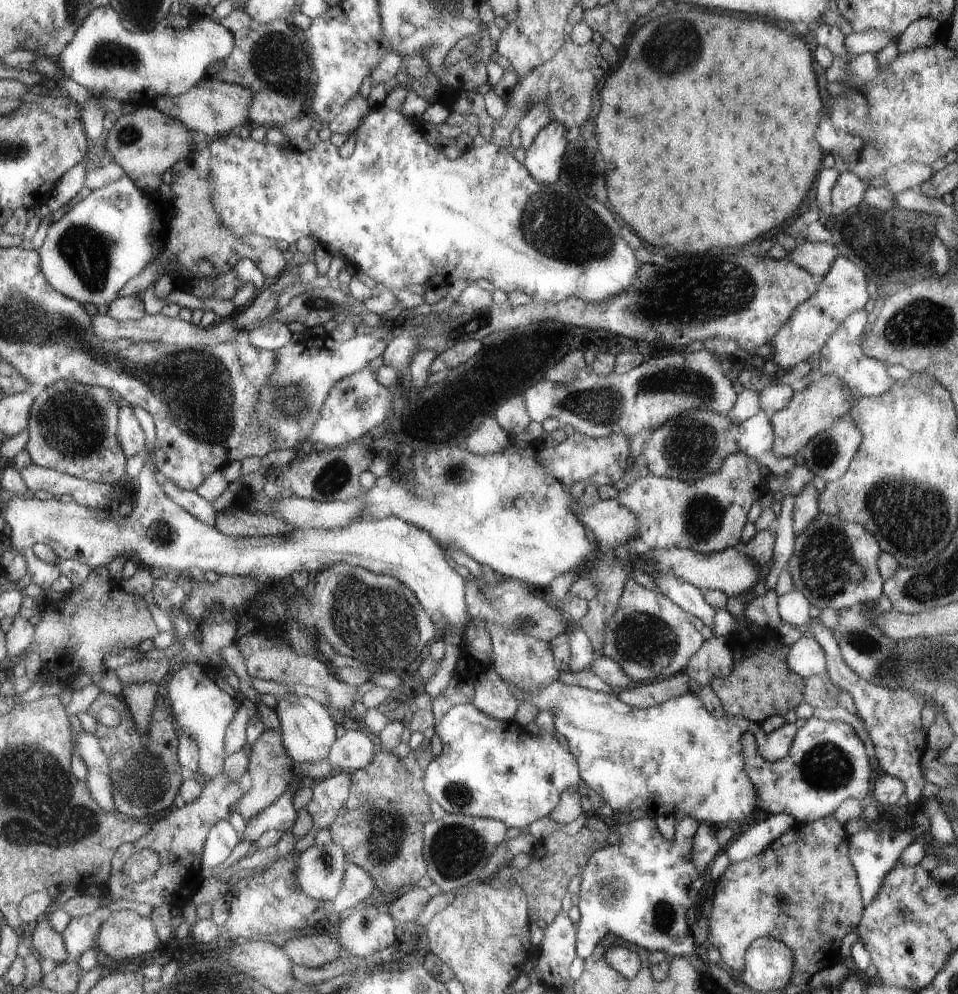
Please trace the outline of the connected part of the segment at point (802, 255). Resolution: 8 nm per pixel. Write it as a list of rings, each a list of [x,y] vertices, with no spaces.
[[[803,242],[791,252],[787,252],[785,259],[809,274],[822,277],[831,266],[836,256],[833,245],[825,242]]]

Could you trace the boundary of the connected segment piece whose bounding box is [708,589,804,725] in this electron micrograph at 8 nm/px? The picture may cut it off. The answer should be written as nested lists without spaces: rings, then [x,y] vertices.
[[[752,589],[744,593],[728,597],[725,610],[736,618],[738,624],[737,634],[747,640],[747,650],[743,650],[743,658],[736,662],[731,672],[725,678],[714,678],[708,684],[718,696],[726,717],[739,717],[753,721],[758,725],[778,714],[783,717],[787,710],[793,710],[802,700],[804,679],[795,674],[786,665],[787,645],[777,642],[775,632],[763,632],[756,624],[744,619],[742,610],[744,604],[755,597]]]

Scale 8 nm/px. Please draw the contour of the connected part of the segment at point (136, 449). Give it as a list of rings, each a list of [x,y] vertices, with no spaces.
[[[131,405],[122,406],[118,416],[118,437],[129,459],[137,453],[145,452],[146,432],[139,420],[135,418],[135,410]]]

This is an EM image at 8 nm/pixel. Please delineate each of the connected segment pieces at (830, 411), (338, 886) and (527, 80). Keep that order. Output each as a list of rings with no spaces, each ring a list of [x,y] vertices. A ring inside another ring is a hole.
[[[821,375],[801,392],[794,392],[791,400],[781,410],[769,416],[773,456],[777,459],[793,457],[815,434],[831,426],[835,419],[843,417],[848,412],[853,398],[855,397],[851,397],[833,375]]]
[[[332,840],[323,845],[313,844],[301,853],[293,850],[284,857],[288,857],[291,853],[296,854],[296,861],[298,862],[296,875],[299,878],[299,886],[303,890],[307,890],[309,896],[331,902],[342,892],[346,882],[347,869],[350,868],[347,850],[343,849],[343,846]]]
[[[564,41],[561,48],[549,60],[536,66],[525,77],[513,85],[511,92],[505,97],[507,112],[501,120],[494,120],[493,135],[490,142],[504,149],[510,145],[511,131],[518,120],[526,114],[529,107],[543,103],[548,110],[550,120],[562,124],[566,130],[585,122],[591,106],[591,94],[597,82],[602,80],[612,68],[605,60],[602,50],[593,41],[576,45],[573,41]]]

